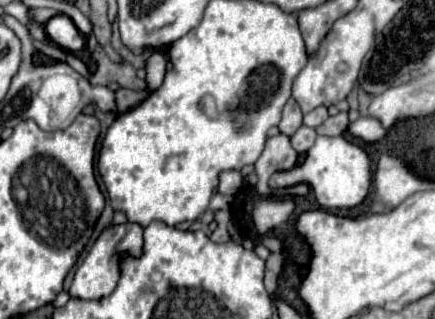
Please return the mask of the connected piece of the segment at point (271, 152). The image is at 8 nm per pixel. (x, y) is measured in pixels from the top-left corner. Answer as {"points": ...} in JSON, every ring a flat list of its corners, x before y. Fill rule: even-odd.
{"points":[[276,135,276,137,270,137,266,141,266,147,264,147,264,153,260,155,260,159,254,163,256,167,256,175,258,175,258,183,260,187,258,189,258,195,260,197,270,197,274,191,268,187,268,179,278,173,278,171,288,171,296,165,296,151,290,147,290,137,286,135]]}

